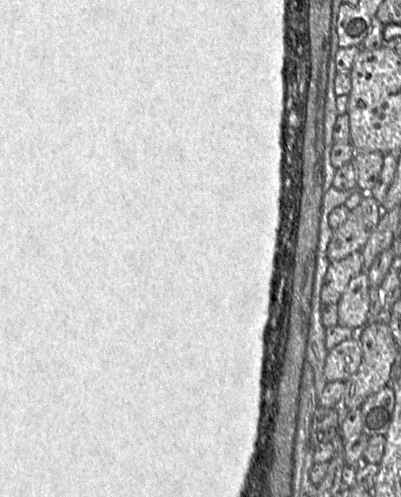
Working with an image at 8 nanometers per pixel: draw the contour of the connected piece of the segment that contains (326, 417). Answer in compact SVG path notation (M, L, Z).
M318 406L312 419L310 442L312 447L335 440L339 435L342 406Z

